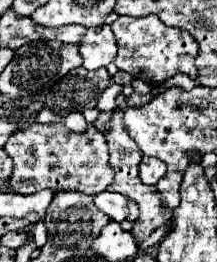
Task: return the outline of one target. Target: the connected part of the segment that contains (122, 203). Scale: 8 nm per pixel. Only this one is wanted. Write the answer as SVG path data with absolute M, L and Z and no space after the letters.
M101 191L101 193L93 195L93 201L105 215L109 215L117 223L127 217L127 197L121 193Z

